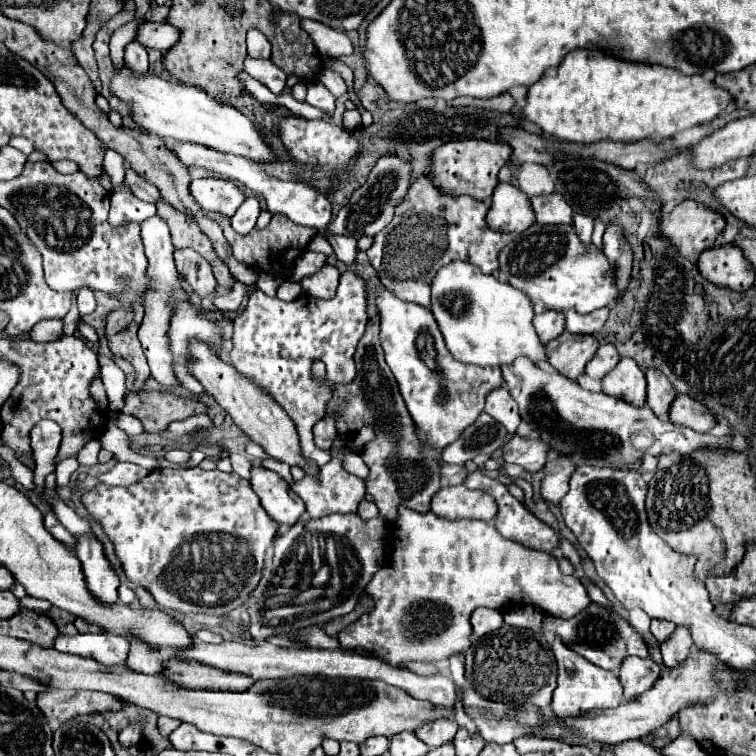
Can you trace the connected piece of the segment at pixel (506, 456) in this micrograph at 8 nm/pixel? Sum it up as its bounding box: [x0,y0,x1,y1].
[503,436,547,472]

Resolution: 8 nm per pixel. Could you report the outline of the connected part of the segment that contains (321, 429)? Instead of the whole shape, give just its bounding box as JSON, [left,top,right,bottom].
[313,416,337,450]

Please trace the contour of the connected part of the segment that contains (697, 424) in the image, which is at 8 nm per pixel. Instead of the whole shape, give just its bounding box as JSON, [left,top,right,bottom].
[669,396,717,434]

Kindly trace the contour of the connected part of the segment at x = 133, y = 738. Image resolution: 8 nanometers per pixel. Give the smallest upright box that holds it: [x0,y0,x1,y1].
[119,720,143,750]

